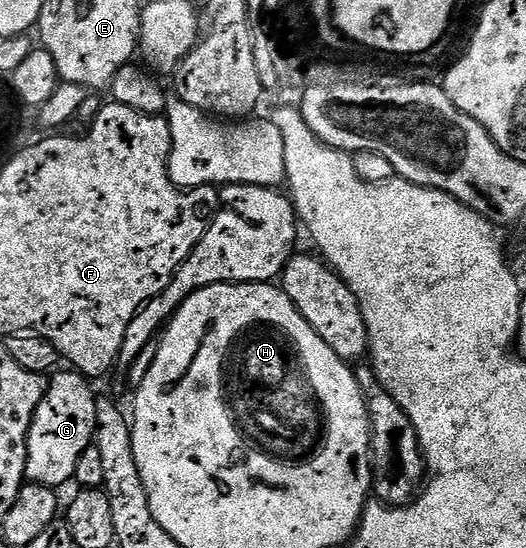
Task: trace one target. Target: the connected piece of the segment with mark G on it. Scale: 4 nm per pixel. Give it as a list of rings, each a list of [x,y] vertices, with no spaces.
[[[57,371],[49,379],[46,394],[30,422],[26,442],[25,477],[31,483],[57,490],[73,479],[82,450],[93,447],[96,430],[97,393],[92,393],[88,385],[91,383],[79,371],[67,371]]]

